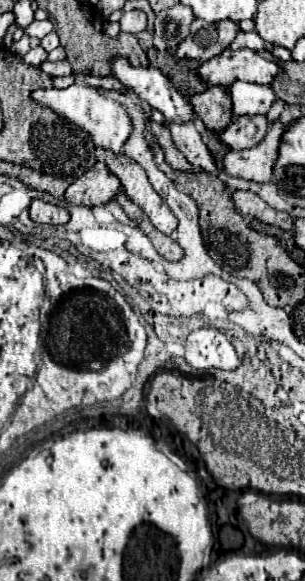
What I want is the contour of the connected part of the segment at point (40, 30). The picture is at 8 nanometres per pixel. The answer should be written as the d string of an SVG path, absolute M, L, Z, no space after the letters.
M44 20L44 22L32 22L28 28L26 28L26 34L28 36L36 36L36 38L44 38L48 32L52 32L54 26L50 20Z

